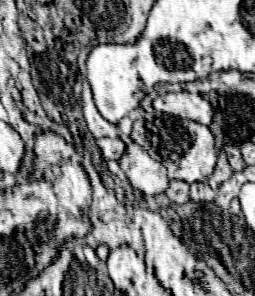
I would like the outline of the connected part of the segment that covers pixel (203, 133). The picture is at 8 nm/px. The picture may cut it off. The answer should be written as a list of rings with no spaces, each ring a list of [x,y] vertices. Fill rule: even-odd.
[[[143,112],[133,120],[131,140],[143,146],[151,158],[159,160],[167,168],[167,176],[171,180],[183,182],[205,182],[215,168],[217,150],[213,142],[213,134],[207,126],[191,120],[173,118],[169,114],[147,114]]]

